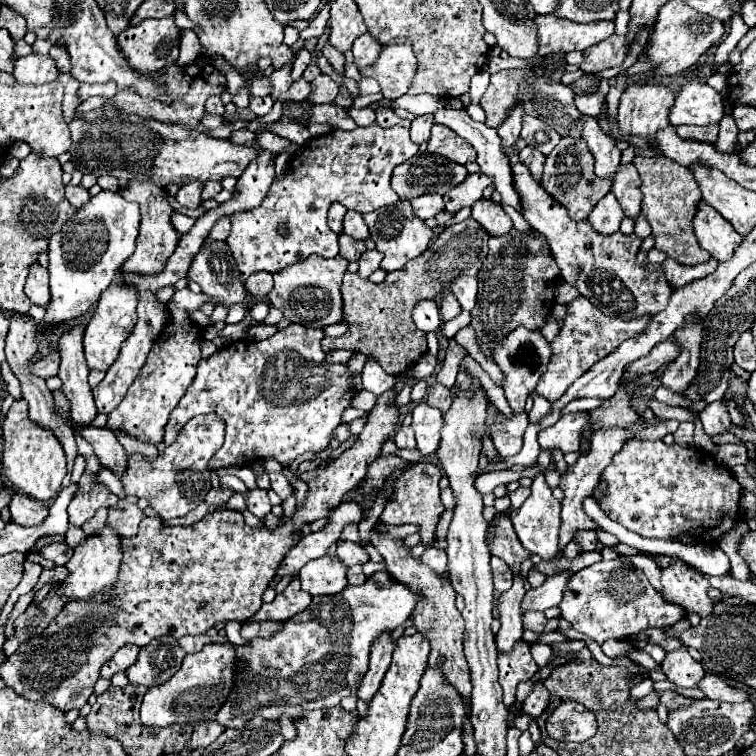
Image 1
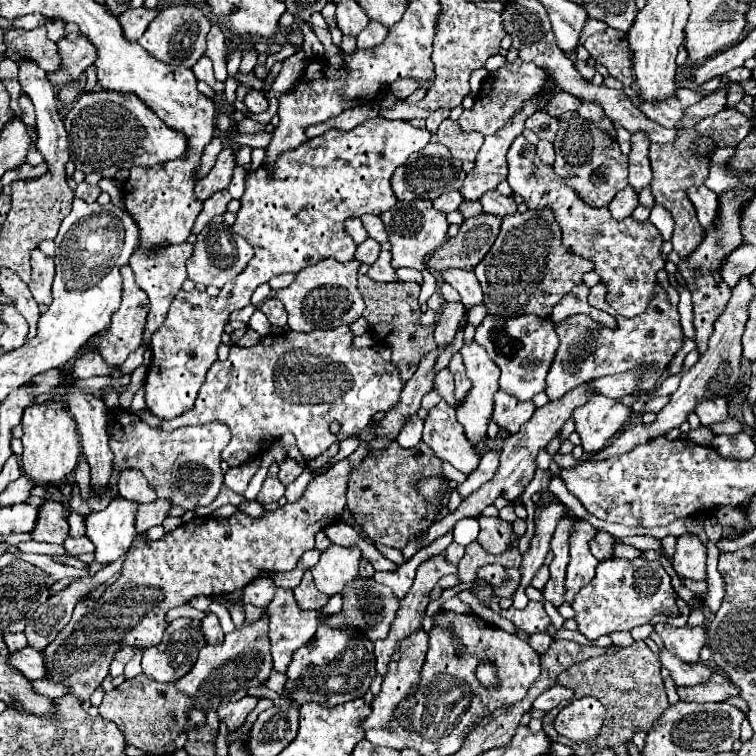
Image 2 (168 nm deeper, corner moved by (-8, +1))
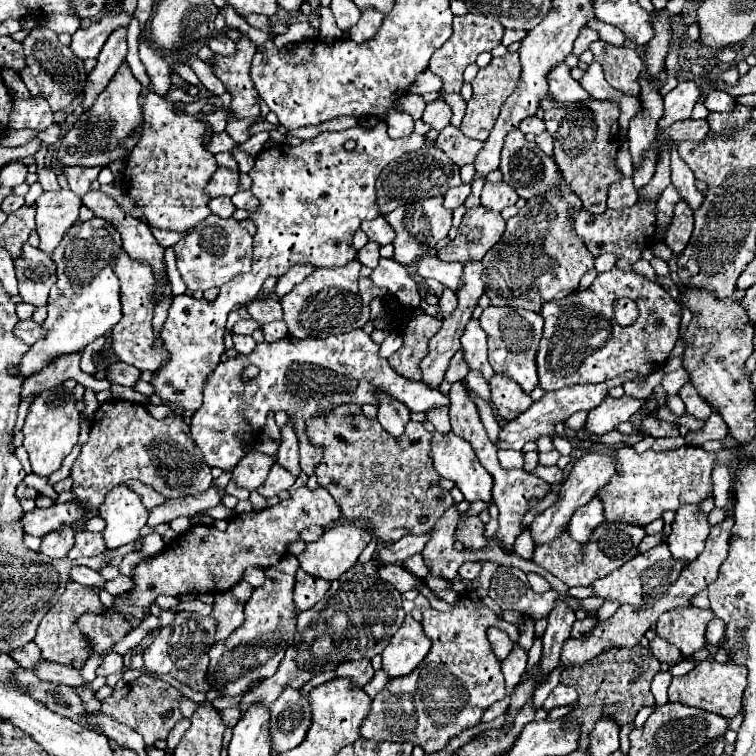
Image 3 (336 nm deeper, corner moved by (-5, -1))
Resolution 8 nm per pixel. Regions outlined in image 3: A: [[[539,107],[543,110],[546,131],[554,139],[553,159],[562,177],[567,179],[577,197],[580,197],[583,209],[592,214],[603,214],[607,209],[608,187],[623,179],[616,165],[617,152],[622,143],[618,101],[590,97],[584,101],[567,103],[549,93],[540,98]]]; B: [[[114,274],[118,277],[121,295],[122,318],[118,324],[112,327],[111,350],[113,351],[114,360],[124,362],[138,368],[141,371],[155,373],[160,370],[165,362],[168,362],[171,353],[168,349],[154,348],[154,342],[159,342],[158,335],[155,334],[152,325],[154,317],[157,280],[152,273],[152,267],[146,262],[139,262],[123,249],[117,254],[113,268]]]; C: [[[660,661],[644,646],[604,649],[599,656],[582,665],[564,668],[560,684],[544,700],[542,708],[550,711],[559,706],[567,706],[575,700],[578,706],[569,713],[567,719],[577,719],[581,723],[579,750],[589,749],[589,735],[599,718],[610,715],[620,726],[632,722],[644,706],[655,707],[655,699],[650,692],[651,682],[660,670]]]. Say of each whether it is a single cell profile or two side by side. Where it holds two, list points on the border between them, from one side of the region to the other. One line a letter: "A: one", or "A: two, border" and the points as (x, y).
A: one
B: one
C: two, border (561, 683), (570, 684), (575, 689), (577, 700)

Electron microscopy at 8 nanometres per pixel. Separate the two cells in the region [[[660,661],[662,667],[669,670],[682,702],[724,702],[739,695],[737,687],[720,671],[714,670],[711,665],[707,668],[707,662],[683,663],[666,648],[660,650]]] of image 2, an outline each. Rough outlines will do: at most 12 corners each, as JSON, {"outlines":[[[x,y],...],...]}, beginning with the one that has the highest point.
{"outlines":[[[660,650],[663,668],[675,688],[708,684],[713,666],[687,664]],[[716,670],[708,684],[677,690],[682,702],[724,702],[737,687]]]}

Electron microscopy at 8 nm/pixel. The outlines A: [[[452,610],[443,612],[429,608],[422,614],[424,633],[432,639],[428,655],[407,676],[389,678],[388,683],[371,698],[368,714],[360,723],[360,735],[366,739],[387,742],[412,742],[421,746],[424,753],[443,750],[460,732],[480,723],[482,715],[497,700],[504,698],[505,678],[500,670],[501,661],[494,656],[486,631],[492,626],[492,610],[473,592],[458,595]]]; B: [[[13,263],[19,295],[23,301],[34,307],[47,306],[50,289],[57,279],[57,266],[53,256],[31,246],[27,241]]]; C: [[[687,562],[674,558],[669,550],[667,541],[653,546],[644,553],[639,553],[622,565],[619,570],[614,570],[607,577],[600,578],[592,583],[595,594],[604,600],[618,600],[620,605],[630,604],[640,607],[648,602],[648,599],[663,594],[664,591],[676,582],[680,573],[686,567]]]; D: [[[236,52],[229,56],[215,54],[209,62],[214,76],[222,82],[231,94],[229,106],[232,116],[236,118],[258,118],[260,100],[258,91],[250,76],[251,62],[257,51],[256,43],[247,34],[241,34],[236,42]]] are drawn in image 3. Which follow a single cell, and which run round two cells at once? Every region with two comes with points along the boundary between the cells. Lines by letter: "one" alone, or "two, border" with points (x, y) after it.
A: one
B: one
C: one
D: one

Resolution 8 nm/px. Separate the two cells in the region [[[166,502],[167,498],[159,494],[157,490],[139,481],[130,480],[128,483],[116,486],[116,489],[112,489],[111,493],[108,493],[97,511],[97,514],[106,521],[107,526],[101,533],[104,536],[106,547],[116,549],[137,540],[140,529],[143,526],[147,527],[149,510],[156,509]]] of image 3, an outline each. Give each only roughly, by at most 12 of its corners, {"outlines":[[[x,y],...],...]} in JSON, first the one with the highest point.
{"outlines":[[[142,482],[127,485],[138,493],[148,511],[164,505],[167,498]],[[127,483],[108,493],[97,514],[106,547],[137,540],[149,511]]]}

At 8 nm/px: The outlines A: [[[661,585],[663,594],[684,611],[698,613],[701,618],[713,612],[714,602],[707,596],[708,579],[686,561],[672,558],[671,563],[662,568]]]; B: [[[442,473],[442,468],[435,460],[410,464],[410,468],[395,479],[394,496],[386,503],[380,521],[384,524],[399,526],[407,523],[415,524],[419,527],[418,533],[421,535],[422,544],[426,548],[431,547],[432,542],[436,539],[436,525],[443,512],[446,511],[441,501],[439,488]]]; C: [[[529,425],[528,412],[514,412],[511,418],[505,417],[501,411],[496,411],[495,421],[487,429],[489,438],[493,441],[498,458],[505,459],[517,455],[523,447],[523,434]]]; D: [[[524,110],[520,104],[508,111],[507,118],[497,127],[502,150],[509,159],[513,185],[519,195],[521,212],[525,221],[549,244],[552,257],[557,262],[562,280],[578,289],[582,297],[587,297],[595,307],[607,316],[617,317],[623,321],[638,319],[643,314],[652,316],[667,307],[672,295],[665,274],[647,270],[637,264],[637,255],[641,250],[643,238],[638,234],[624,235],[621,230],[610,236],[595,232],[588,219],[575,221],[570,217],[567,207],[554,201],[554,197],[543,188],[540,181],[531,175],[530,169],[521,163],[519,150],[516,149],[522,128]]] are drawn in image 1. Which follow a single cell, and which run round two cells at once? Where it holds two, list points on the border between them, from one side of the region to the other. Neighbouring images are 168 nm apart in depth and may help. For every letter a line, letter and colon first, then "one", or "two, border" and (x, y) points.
A: one
B: one
C: one
D: one

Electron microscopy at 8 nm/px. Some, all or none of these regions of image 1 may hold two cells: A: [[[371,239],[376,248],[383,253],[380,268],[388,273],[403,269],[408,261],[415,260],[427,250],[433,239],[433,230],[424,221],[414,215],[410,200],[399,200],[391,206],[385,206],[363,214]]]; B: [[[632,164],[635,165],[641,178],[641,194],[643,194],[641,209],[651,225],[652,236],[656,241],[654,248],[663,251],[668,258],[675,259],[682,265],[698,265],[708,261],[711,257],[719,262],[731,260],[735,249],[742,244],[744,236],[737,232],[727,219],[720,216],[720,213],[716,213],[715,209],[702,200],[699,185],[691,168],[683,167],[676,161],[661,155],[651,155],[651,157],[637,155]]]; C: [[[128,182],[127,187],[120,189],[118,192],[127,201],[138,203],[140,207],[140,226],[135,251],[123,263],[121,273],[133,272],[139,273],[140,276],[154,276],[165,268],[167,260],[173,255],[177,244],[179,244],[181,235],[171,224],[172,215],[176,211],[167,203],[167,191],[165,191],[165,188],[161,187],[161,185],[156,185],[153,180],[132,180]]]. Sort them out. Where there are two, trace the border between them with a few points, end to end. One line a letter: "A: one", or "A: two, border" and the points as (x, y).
A: one
B: two, border (701, 199), (697, 204), (691, 224), (696, 239), (711, 256)
C: one

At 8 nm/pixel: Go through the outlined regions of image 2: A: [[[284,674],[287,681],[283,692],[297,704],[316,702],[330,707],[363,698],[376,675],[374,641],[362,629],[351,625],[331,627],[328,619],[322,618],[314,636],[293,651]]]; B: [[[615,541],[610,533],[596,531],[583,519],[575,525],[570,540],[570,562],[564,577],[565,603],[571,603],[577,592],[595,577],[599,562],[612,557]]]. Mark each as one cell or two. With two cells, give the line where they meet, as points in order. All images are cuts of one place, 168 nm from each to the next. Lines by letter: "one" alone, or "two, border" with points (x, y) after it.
A: one
B: two, border (596, 531), (589, 541), (589, 550), (599, 561)

